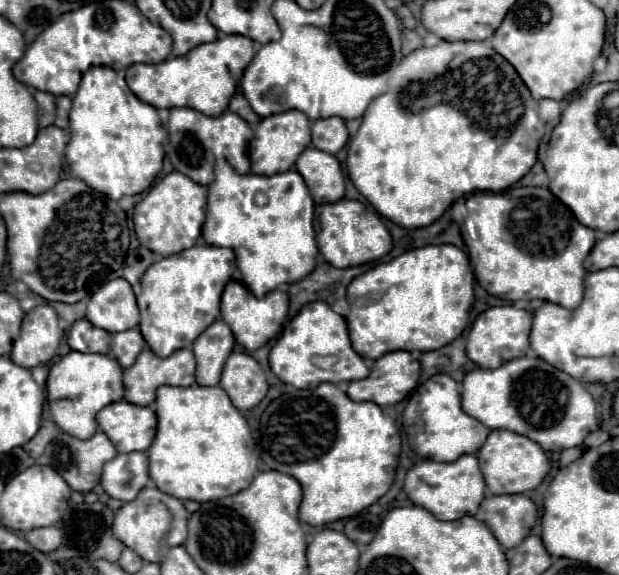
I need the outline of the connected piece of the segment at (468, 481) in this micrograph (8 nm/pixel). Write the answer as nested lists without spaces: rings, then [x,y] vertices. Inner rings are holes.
[[[461,455],[457,461],[451,463],[423,459],[407,471],[403,491],[415,505],[431,511],[437,519],[453,521],[463,515],[477,513],[479,503],[485,498],[485,481],[475,455]]]

